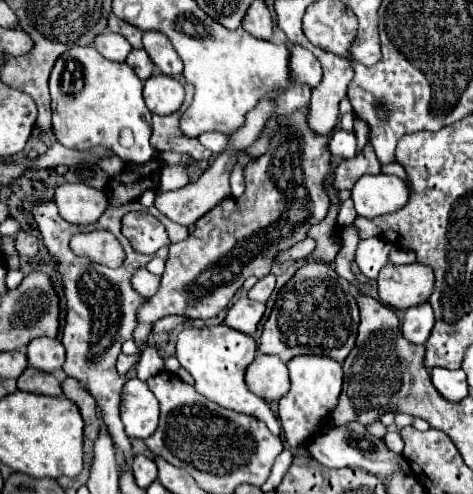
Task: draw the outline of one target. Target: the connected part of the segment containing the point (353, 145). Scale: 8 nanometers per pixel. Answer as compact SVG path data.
M335 128L329 138L329 152L337 158L351 158L357 152L357 140L355 132L347 132L343 128Z

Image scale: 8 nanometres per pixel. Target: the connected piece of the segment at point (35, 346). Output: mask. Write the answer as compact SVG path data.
M35 338L27 346L27 358L29 358L29 364L35 368L43 372L55 372L65 362L65 348L59 340Z

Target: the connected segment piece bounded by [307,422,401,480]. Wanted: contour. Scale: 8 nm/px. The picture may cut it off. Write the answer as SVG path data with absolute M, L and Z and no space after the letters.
M349 422L343 426L333 426L327 432L319 434L317 438L313 438L313 442L307 446L311 458L315 458L317 462L321 462L327 468L361 468L367 470L379 478L389 478L395 470L401 470L401 458L397 454L393 454L391 450L387 450L387 446L377 440L375 436L371 436L369 432L365 432L365 426L359 422Z

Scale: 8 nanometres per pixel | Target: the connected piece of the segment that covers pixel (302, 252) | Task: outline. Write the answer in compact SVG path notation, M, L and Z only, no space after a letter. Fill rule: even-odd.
M305 238L303 242L295 244L291 250L287 250L285 254L281 254L279 260L277 260L277 264L279 264L279 262L285 262L285 260L291 260L291 258L293 258L293 260L307 258L313 250L315 250L315 240L313 240L313 238Z

